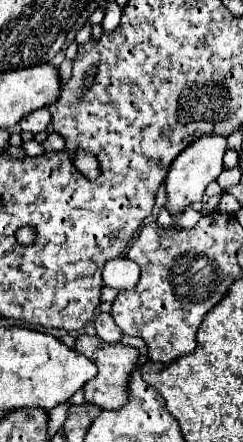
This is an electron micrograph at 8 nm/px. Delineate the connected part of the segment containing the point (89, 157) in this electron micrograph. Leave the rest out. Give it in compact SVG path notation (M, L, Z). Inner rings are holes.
M78 149L74 153L74 166L86 177L98 177L100 173L100 166L96 156L82 149Z

